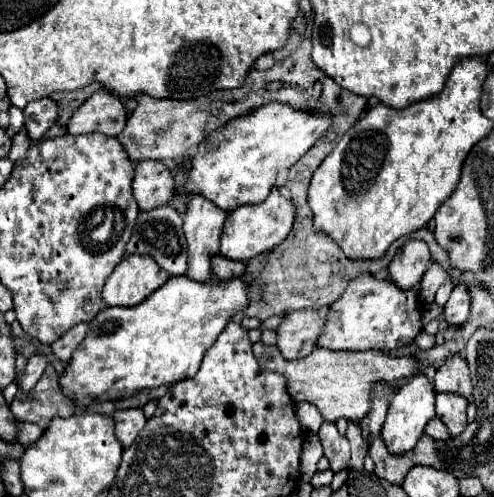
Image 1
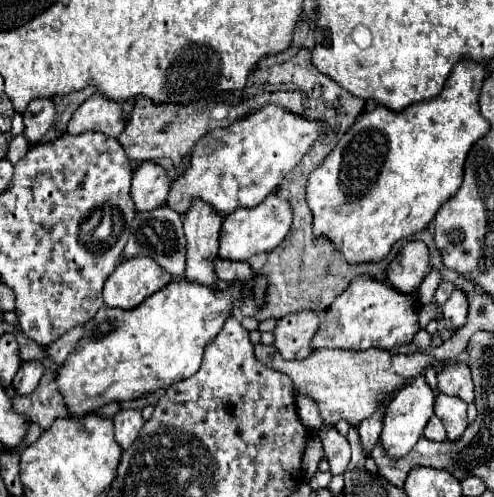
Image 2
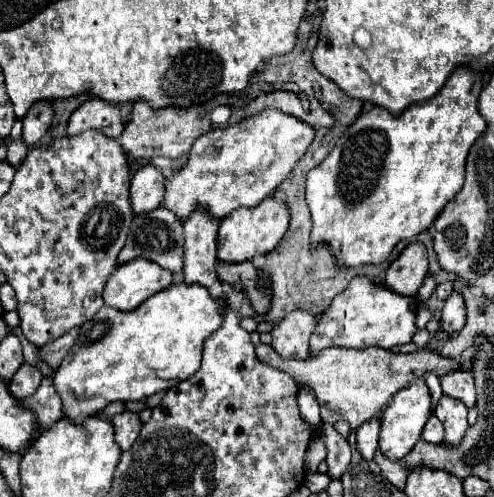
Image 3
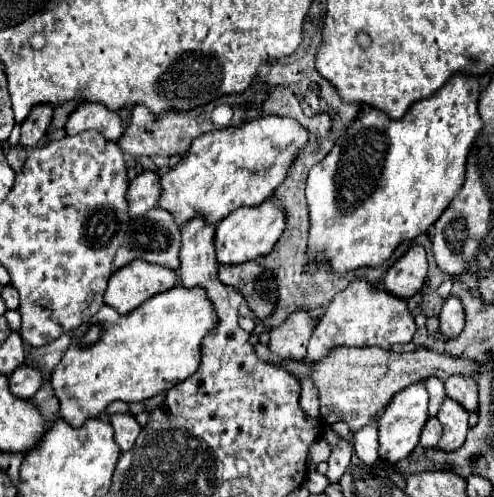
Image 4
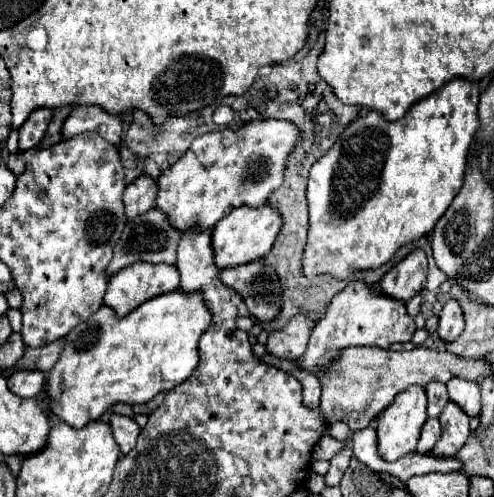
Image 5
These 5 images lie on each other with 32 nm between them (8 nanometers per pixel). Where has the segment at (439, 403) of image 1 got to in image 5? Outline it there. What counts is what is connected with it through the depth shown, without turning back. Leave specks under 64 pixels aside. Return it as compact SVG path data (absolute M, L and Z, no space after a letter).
M448 402L444 412L440 414L440 424L442 424L442 436L430 454L434 458L436 456L450 458L466 444L470 436L470 426L468 426L470 420L468 416L464 416L464 412L460 412L460 408L456 408L456 404Z

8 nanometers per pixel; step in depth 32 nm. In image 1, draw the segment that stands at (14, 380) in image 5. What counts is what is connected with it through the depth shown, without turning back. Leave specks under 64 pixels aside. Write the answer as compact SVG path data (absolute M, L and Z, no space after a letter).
M32 356L32 358L28 360L24 372L22 372L20 378L16 380L18 390L22 390L22 392L30 392L30 390L36 386L36 382L40 380L40 376L42 376L42 372L44 372L44 366L46 366L46 358Z

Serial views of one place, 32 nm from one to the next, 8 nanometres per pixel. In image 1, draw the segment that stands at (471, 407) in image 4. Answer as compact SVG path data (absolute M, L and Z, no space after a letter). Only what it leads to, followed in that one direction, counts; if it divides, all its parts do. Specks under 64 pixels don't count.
M450 356L444 366L434 376L434 388L436 392L452 392L460 394L466 400L472 400L472 380L470 380L470 370L464 358Z

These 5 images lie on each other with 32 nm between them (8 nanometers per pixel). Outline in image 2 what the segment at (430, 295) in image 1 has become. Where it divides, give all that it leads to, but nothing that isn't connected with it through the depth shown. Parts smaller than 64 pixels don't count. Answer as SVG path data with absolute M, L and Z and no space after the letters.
M430 270L430 272L426 274L420 290L418 290L418 296L420 296L420 302L422 302L422 304L430 304L430 302L432 302L438 284L440 284L440 274L438 274L436 270Z

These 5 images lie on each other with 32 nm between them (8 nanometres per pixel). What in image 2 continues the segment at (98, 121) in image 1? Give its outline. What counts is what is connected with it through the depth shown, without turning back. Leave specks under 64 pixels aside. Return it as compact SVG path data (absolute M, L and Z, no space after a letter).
M90 96L70 118L68 134L80 134L86 130L104 132L106 136L120 136L124 130L122 108L114 100L106 100L104 96Z

